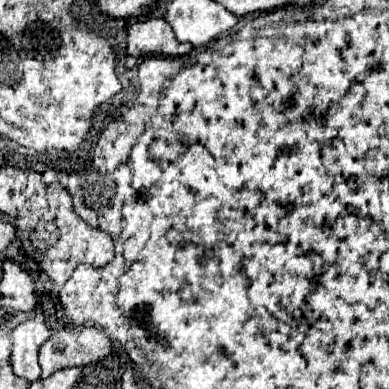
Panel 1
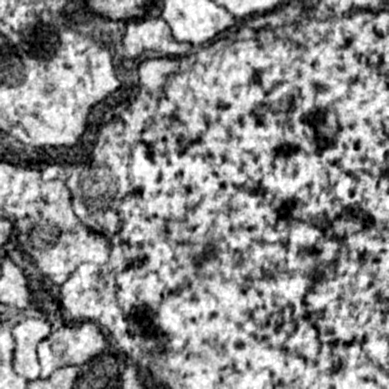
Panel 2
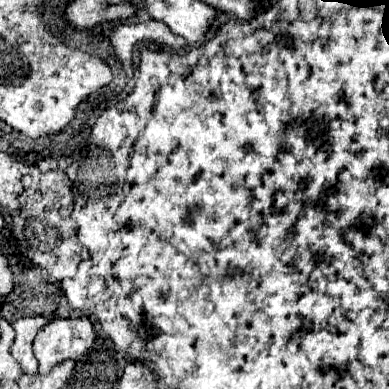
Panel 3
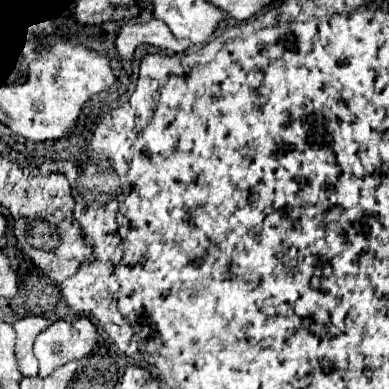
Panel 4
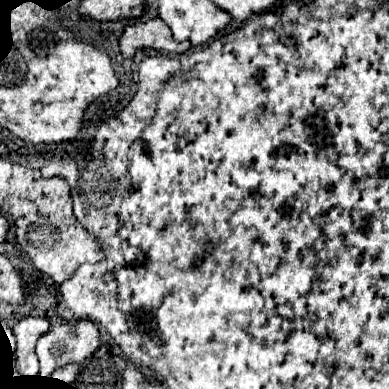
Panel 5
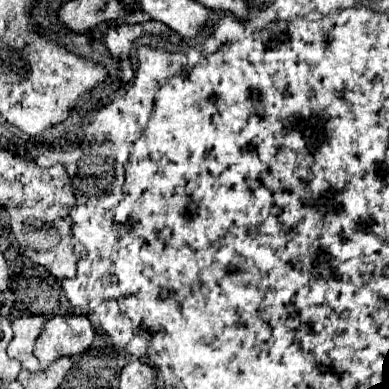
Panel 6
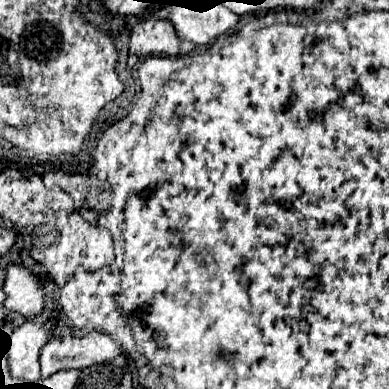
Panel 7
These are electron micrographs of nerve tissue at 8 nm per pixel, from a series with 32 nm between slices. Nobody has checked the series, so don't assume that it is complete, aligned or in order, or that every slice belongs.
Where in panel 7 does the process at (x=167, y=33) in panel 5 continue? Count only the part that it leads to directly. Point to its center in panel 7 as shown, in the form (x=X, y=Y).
(x=154, y=36)

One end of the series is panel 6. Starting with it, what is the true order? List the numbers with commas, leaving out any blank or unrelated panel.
6, 3, 4, 5, 2, 1, 7

